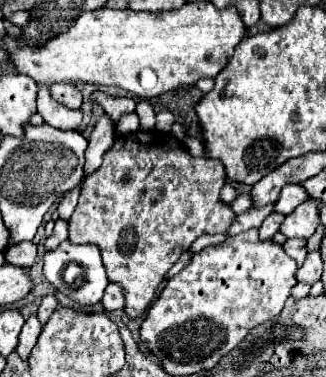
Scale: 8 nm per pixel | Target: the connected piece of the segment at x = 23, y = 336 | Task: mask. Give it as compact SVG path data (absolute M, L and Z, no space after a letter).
M33 315L33 317L29 317L29 319L25 321L25 325L23 325L21 333L19 333L17 353L19 353L19 357L21 357L23 361L27 361L27 357L29 357L29 353L31 353L31 349L33 349L33 347L35 347L35 343L37 343L39 333L41 333L41 323L39 323L39 321L37 321L37 317Z

